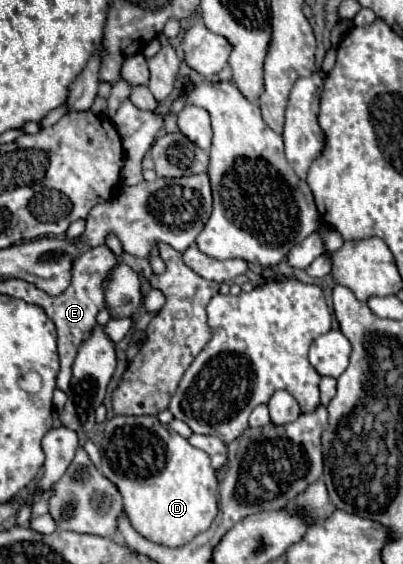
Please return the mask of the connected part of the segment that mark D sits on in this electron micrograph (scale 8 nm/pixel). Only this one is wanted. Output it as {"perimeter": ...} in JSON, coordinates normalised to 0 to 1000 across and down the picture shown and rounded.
{"perimeter":[[[283,736],[263,746],[248,835],[298,867],[328,934],[377,963],[452,970],[511,941],[541,910],[541,853],[521,810],[377,736]]]}

